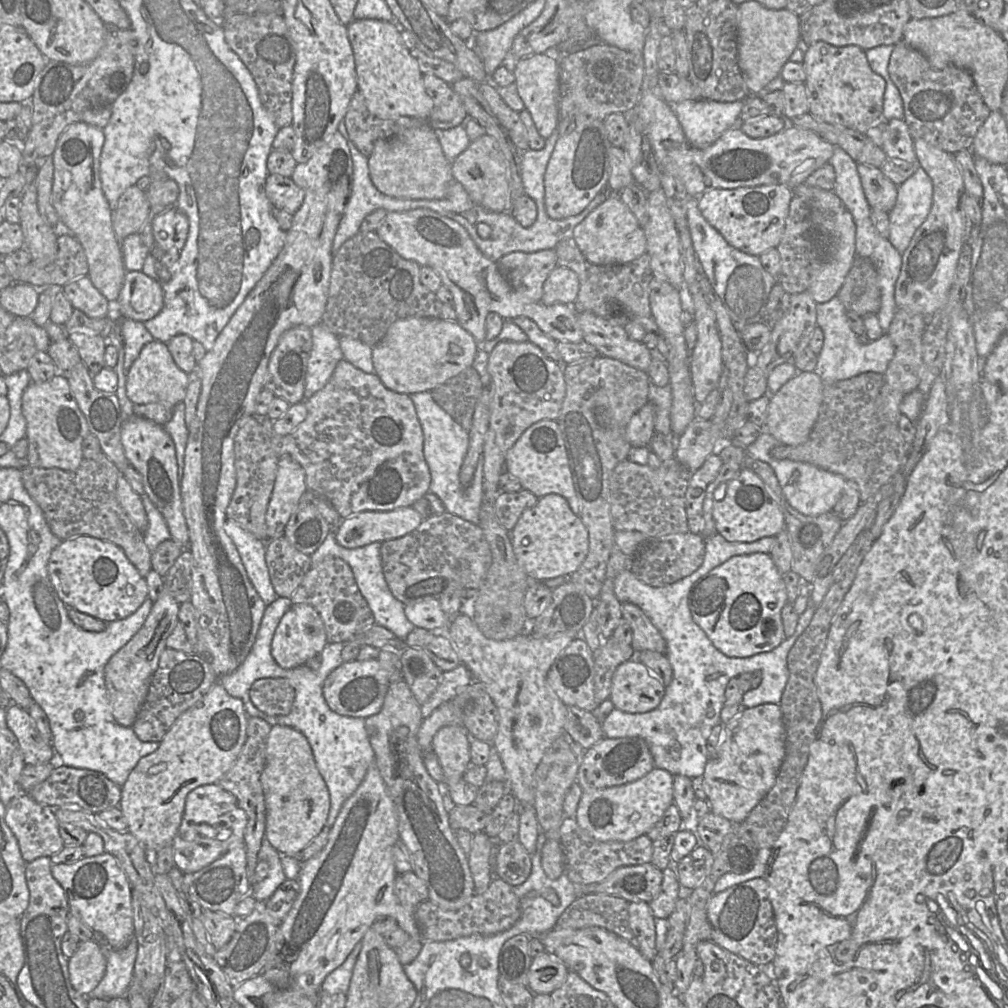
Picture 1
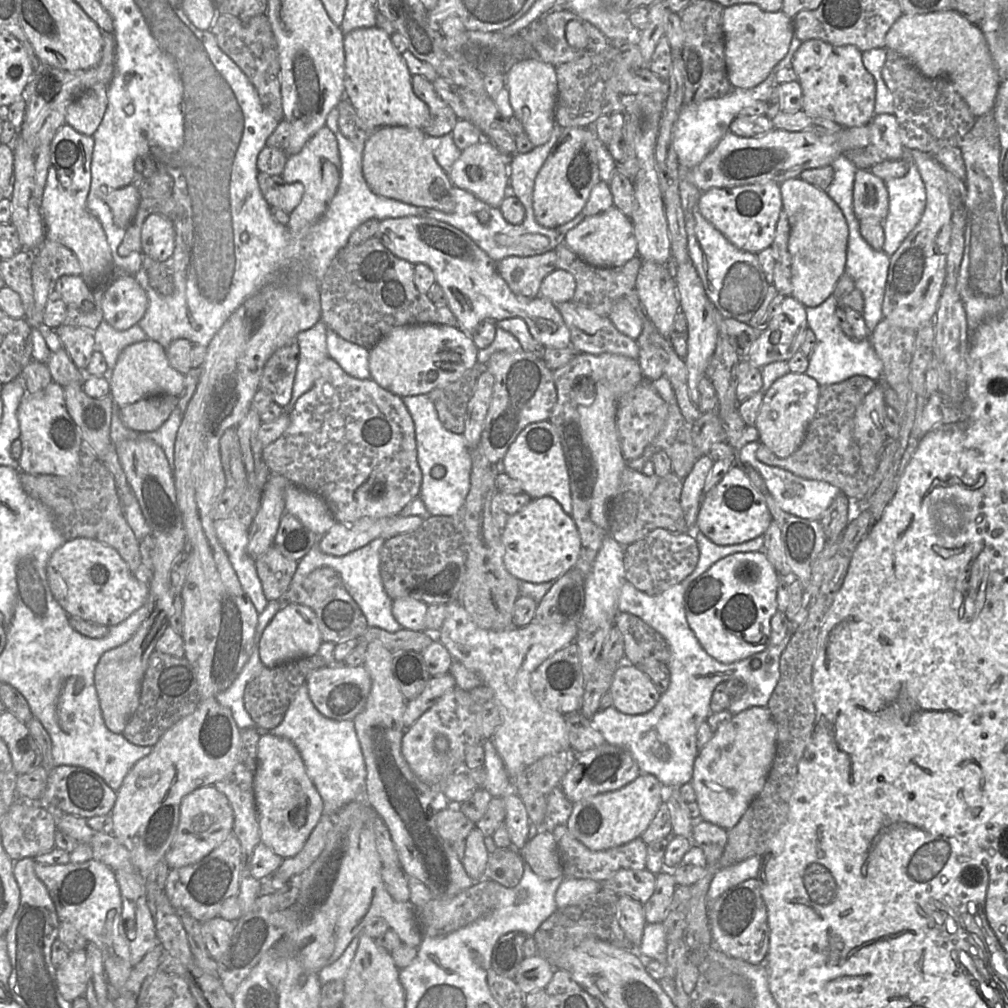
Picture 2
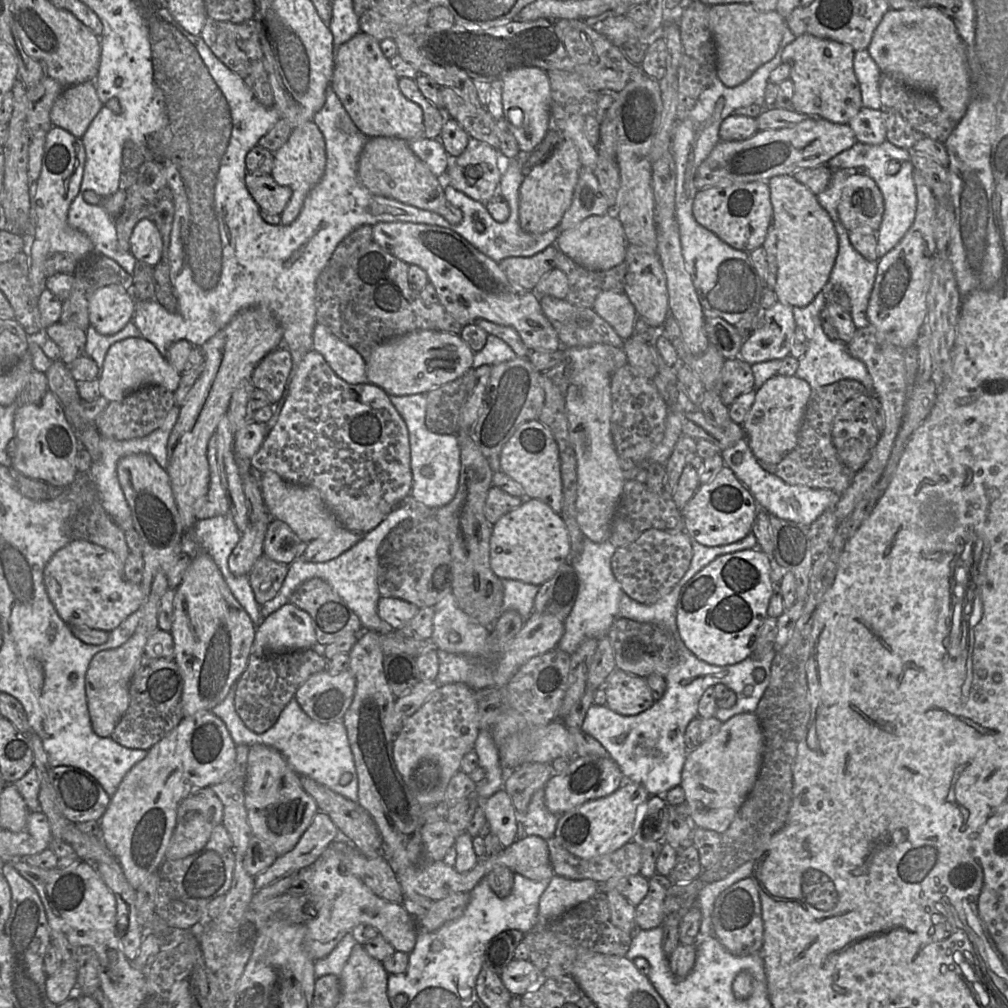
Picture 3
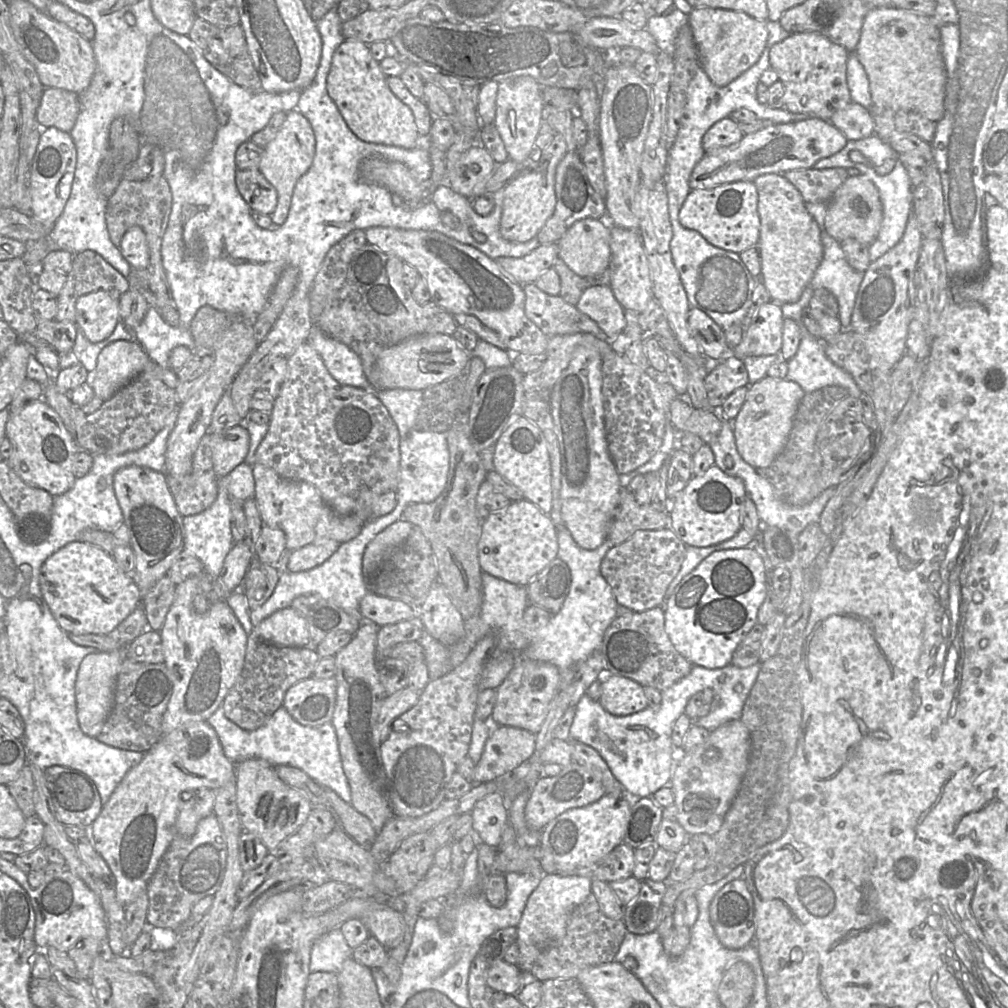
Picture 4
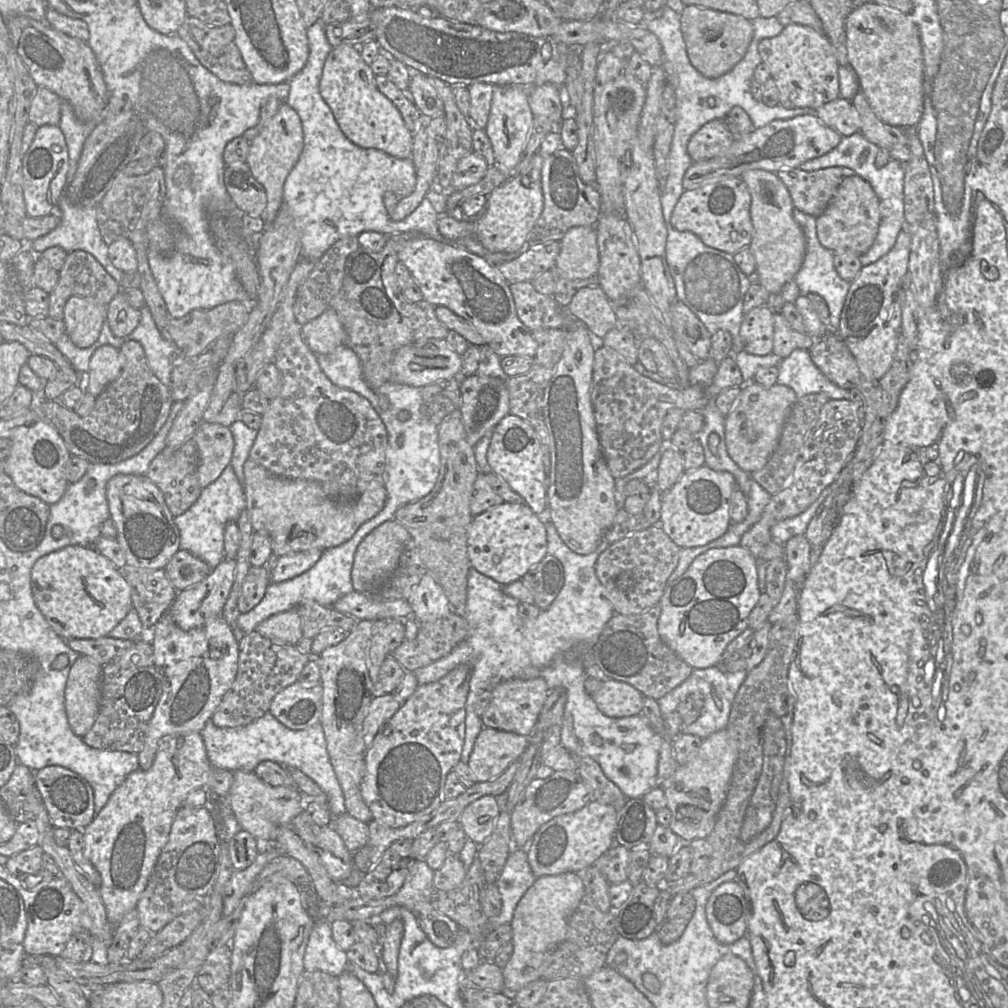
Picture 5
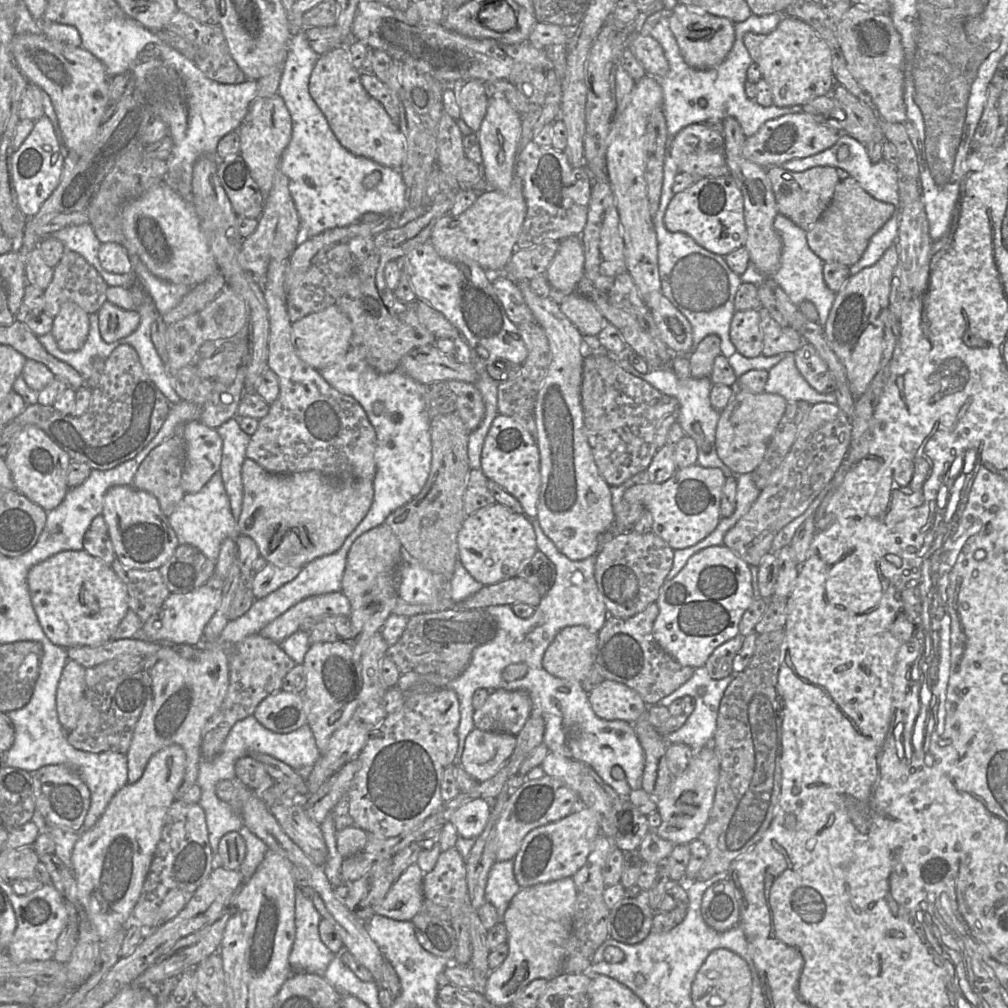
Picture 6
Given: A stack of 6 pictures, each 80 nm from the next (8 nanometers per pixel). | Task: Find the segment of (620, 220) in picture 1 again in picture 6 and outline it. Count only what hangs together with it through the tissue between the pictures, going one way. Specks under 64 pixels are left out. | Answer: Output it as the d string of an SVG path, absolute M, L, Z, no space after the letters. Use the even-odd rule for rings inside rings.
M571 236L560 242L544 275L551 288L564 294L575 292L578 282L584 278L584 252L579 236Z

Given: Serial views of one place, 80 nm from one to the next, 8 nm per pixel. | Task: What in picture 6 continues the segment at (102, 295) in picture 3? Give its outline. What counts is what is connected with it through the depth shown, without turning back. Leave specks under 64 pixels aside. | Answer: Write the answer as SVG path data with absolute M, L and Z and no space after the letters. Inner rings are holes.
M66 302L53 318L51 334L63 352L76 351L85 344L89 329L89 315L74 302Z

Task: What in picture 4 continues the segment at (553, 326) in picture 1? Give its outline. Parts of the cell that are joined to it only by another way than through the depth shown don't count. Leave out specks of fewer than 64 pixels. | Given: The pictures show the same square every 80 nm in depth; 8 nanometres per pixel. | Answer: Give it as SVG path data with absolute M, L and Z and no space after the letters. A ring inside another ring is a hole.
M370 227L365 230L367 243L376 246L382 252L400 258L414 267L429 290L431 301L451 315L471 315L483 325L498 334L505 344L507 352L512 354L543 354L547 348L549 336L544 334L525 315L525 293L520 285L507 276L497 262L478 249L463 244L436 231L399 229L393 227Z

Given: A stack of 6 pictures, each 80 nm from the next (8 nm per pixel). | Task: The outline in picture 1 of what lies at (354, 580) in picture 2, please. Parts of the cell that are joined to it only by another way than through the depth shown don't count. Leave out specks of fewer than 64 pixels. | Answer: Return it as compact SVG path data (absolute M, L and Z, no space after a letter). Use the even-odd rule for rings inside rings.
M332 529L325 541L310 555L312 566L328 558L340 558L345 561L351 567L359 591L373 613L375 624L387 628L399 639L404 640L415 626L405 615L405 604L393 596L385 580L381 562L382 542L373 542L353 549L345 548L337 543L335 531Z

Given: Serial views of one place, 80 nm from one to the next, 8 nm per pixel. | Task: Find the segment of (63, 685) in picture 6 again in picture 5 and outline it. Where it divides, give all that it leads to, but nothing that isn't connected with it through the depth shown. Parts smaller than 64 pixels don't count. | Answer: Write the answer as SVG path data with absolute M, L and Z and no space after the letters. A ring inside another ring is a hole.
M80 656L71 666L65 686L65 709L74 734L86 735L92 728L100 704L102 665L89 656Z

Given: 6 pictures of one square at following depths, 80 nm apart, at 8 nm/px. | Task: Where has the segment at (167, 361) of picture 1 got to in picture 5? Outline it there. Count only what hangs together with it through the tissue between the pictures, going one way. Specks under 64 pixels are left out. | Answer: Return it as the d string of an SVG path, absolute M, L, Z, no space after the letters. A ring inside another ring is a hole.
M111 345L99 347L90 360L85 390L97 397L119 377L121 370L122 357L119 349Z

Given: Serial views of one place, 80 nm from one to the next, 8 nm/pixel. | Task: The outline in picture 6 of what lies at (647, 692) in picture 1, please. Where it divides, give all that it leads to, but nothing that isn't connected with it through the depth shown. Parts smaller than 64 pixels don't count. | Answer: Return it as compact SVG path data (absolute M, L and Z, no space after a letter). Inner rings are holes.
M603 680L588 693L591 708L603 720L622 720L635 724L647 709L632 688L612 680Z

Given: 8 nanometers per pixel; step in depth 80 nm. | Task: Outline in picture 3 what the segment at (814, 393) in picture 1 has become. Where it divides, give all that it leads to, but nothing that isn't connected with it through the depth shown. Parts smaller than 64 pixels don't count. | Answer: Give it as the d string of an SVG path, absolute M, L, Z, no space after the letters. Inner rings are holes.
M776 375L755 393L755 399L742 423L750 450L758 461L776 464L797 445L798 433L812 393L808 382L793 375Z

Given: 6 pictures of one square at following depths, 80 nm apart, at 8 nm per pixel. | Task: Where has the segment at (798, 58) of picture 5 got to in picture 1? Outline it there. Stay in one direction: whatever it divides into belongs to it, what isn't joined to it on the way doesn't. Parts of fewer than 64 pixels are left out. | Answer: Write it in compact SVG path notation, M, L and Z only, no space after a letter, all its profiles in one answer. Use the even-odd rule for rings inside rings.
M823 41L809 45L802 61L809 113L815 118L856 130L864 135L883 120L886 81L870 67L865 51L858 46L837 47Z

